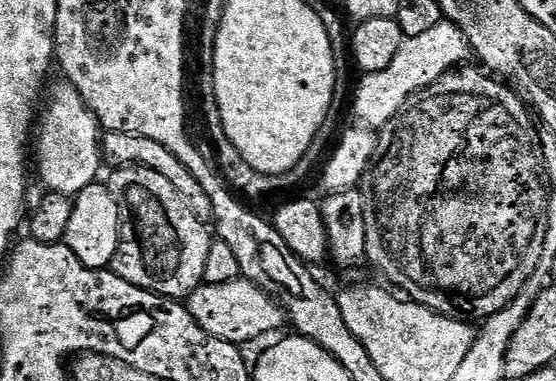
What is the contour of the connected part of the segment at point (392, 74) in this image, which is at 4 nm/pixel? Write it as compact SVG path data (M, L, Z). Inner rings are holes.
M445 20L436 24L432 32L406 38L400 52L396 54L396 60L392 60L388 68L372 72L361 79L363 82L354 94L354 114L359 118L357 121L366 128L388 125L394 117L397 119L403 113L411 99L436 84L448 71L461 67L471 54L470 41L462 35L462 29Z

